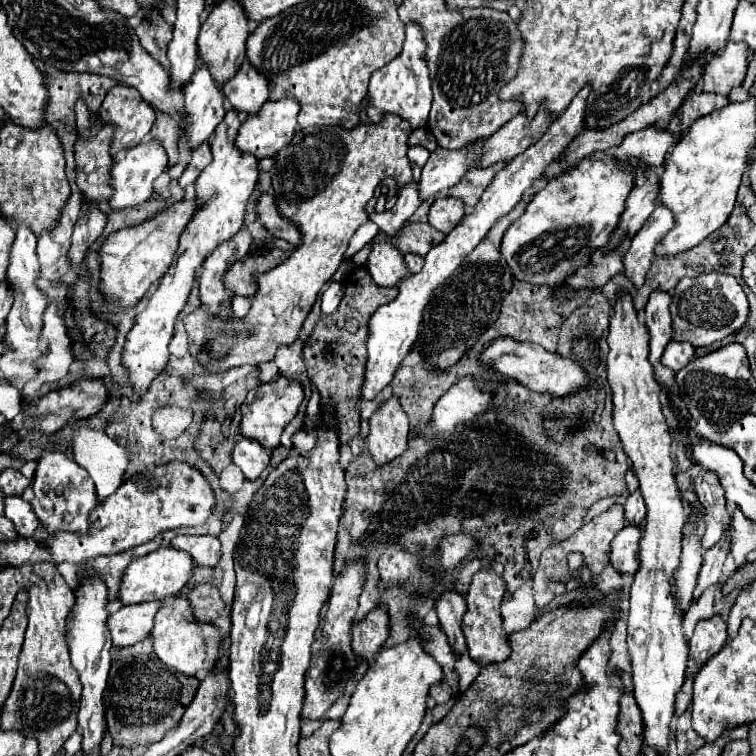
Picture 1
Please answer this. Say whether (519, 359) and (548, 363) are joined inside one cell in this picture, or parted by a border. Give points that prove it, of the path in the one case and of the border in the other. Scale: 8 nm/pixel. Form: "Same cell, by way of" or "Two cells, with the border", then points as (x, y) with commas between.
Same cell, by way of (542, 356)

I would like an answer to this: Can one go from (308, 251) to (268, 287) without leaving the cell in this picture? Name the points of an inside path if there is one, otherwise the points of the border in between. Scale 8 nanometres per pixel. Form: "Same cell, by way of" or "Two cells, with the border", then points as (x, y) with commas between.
Same cell, by way of (289, 269)

